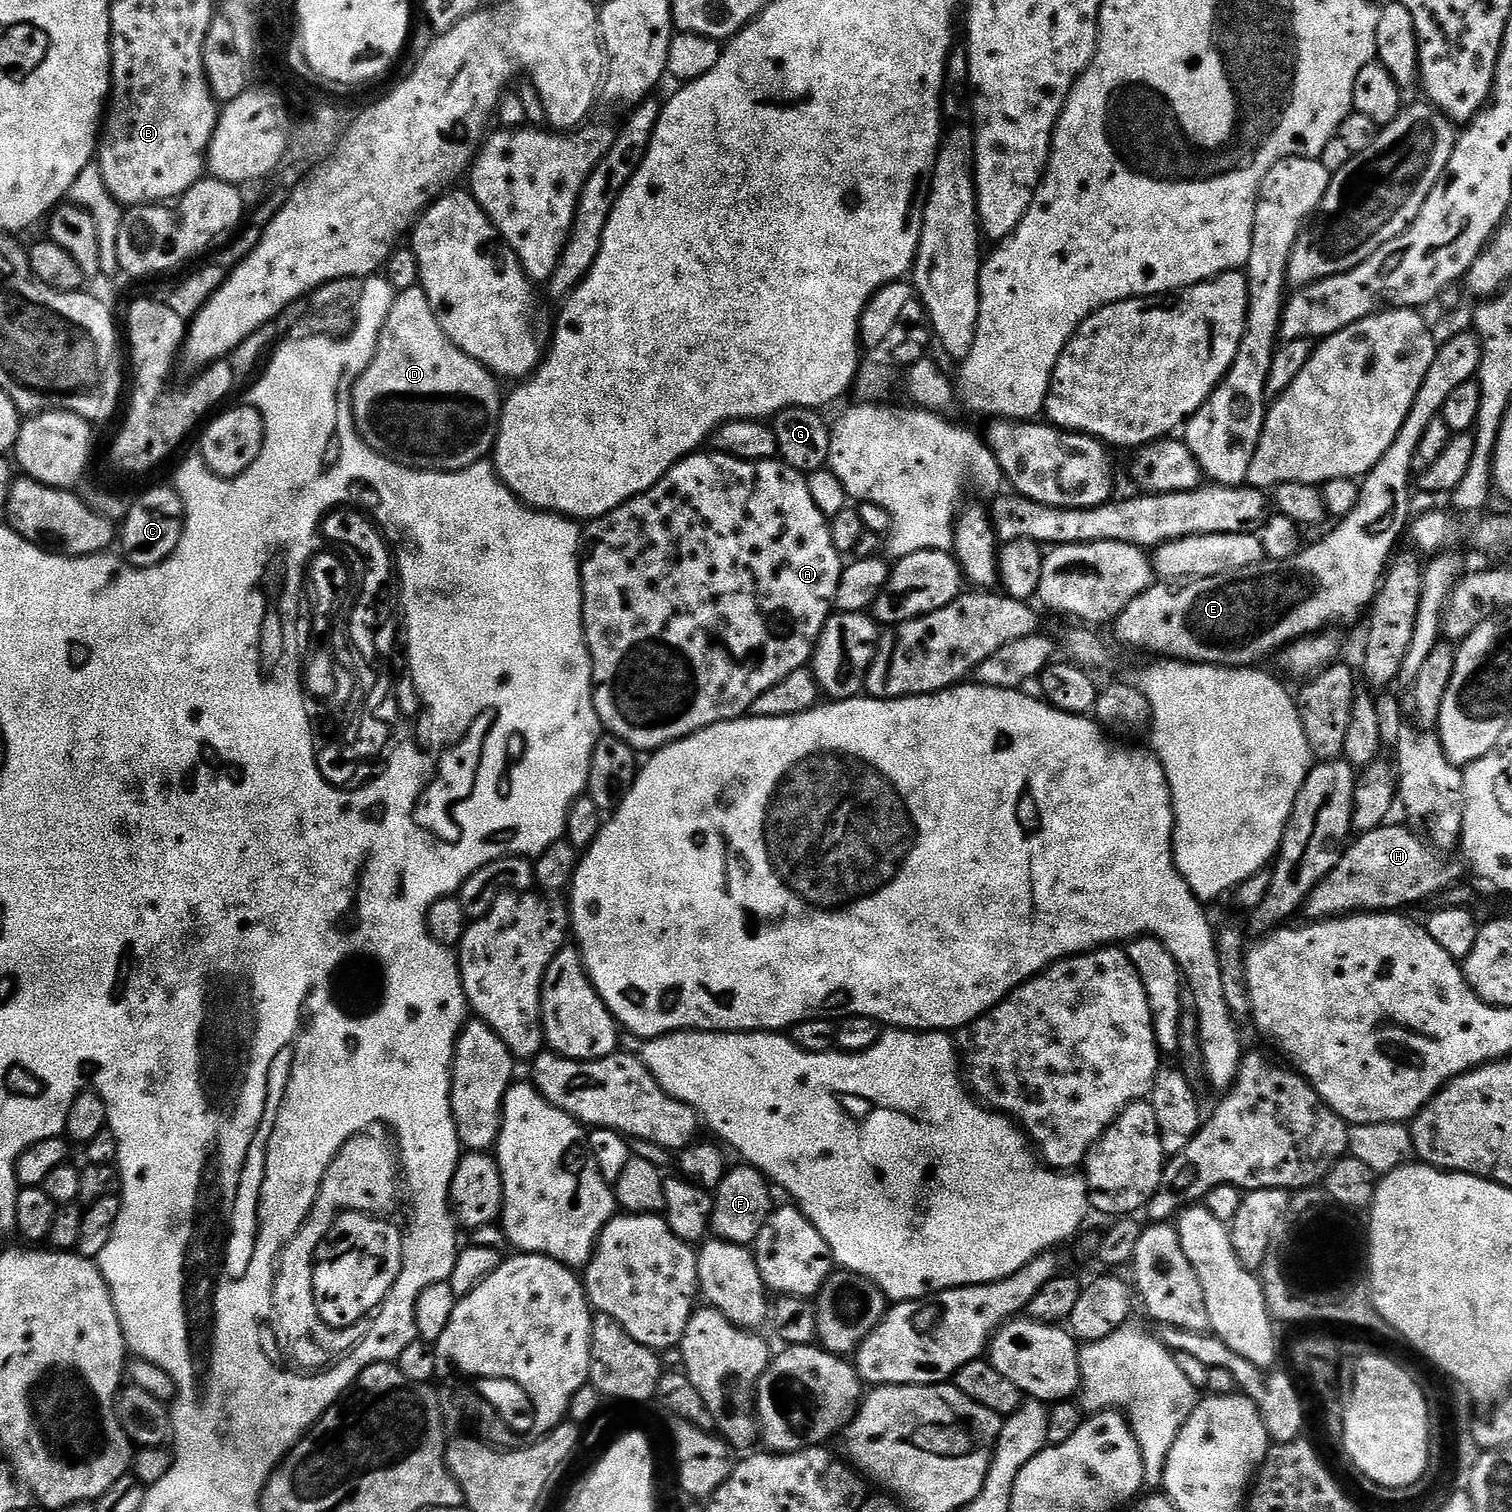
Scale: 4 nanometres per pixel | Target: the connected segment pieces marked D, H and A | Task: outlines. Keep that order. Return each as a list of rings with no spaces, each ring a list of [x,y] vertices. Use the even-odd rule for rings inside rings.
[[[417,286],[396,293],[394,306],[386,314],[386,326],[380,331],[374,358],[352,387],[352,417],[360,437],[387,460],[408,468],[456,472],[477,464],[493,451],[502,407],[502,392],[500,396],[496,384],[499,384],[497,377],[446,338],[442,326],[438,326],[438,318],[434,318],[434,310],[430,310],[430,298]]]
[[[1392,823],[1359,833],[1345,847],[1338,866],[1314,886],[1303,906],[1303,915],[1308,915],[1309,921],[1319,922],[1362,912],[1404,910],[1407,904],[1428,900],[1440,891],[1441,895],[1459,881],[1456,879],[1460,876],[1460,868],[1454,861],[1444,861],[1440,857],[1443,855],[1430,846],[1419,831],[1411,832]]]
[[[700,450],[691,456],[685,456],[660,481],[654,486],[650,486],[650,490],[646,490],[641,496],[634,496],[622,506],[610,510],[610,514],[599,516],[597,520],[591,521],[582,532],[580,585],[582,586],[582,598],[584,599],[584,641],[592,659],[592,697],[594,698],[594,706],[596,707],[596,713],[601,725],[611,735],[617,736],[619,740],[626,742],[640,754],[651,754],[657,748],[664,748],[667,744],[672,744],[675,740],[681,740],[682,737],[694,734],[703,728],[709,728],[727,720],[741,719],[751,709],[754,698],[759,698],[760,695],[766,694],[766,690],[770,690],[770,686],[782,682],[782,678],[786,678],[786,674],[805,667],[811,661],[812,652],[816,649],[816,643],[822,634],[822,626],[828,621],[829,616],[834,611],[834,601],[842,571],[842,554],[838,550],[834,550],[834,542],[830,538],[830,530],[828,529],[829,517],[824,516],[822,510],[818,510],[818,506],[814,506],[814,498],[810,498],[807,475],[794,470],[790,465],[781,462],[779,459],[739,460],[733,456],[722,456],[705,452]]]

